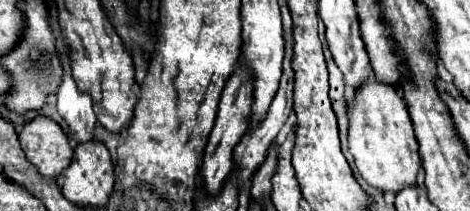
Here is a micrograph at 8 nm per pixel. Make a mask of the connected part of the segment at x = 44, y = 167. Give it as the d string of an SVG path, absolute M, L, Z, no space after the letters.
M36 116L20 132L20 146L40 174L56 178L72 160L72 146L62 126L48 116Z

